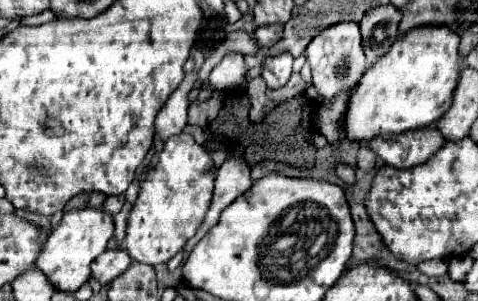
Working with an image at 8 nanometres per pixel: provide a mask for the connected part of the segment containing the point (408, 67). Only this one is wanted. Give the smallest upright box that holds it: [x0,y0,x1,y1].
[344,27,460,141]

